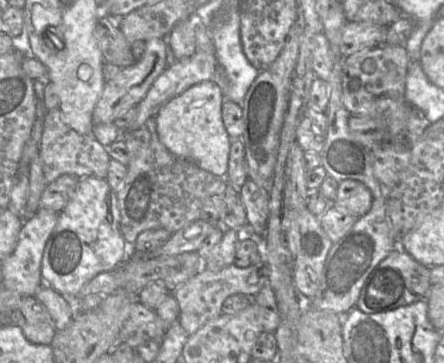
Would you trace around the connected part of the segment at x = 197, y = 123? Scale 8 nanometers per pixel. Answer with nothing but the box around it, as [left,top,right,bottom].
[156,81,230,177]

